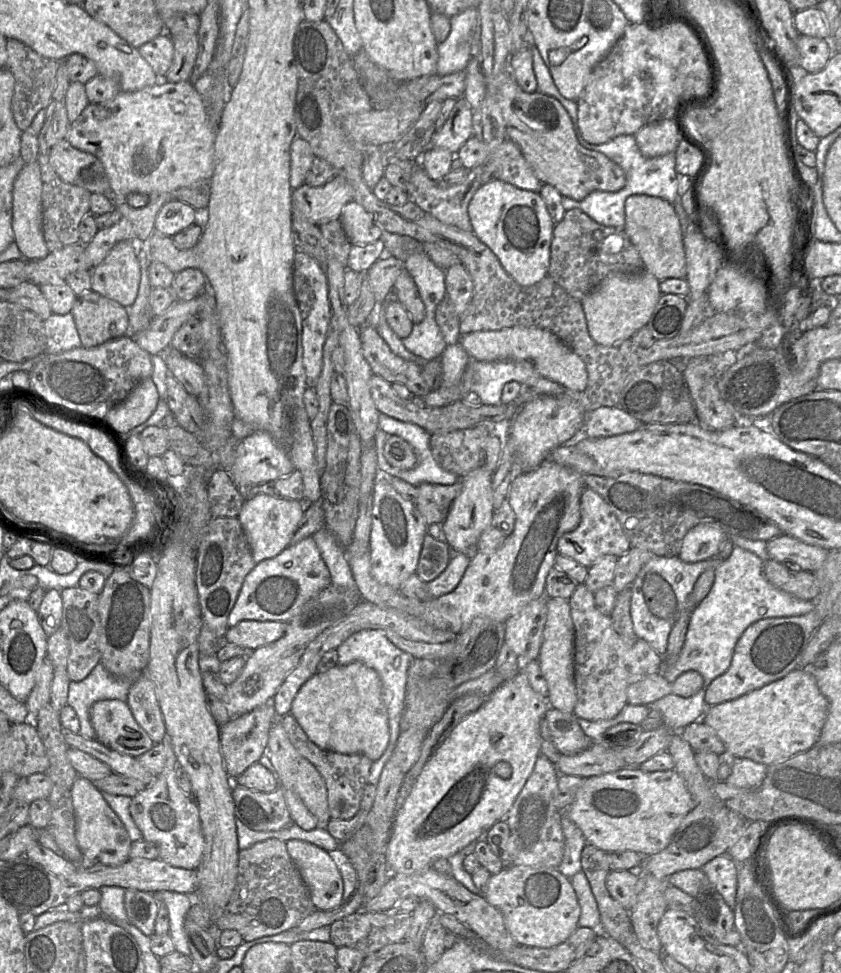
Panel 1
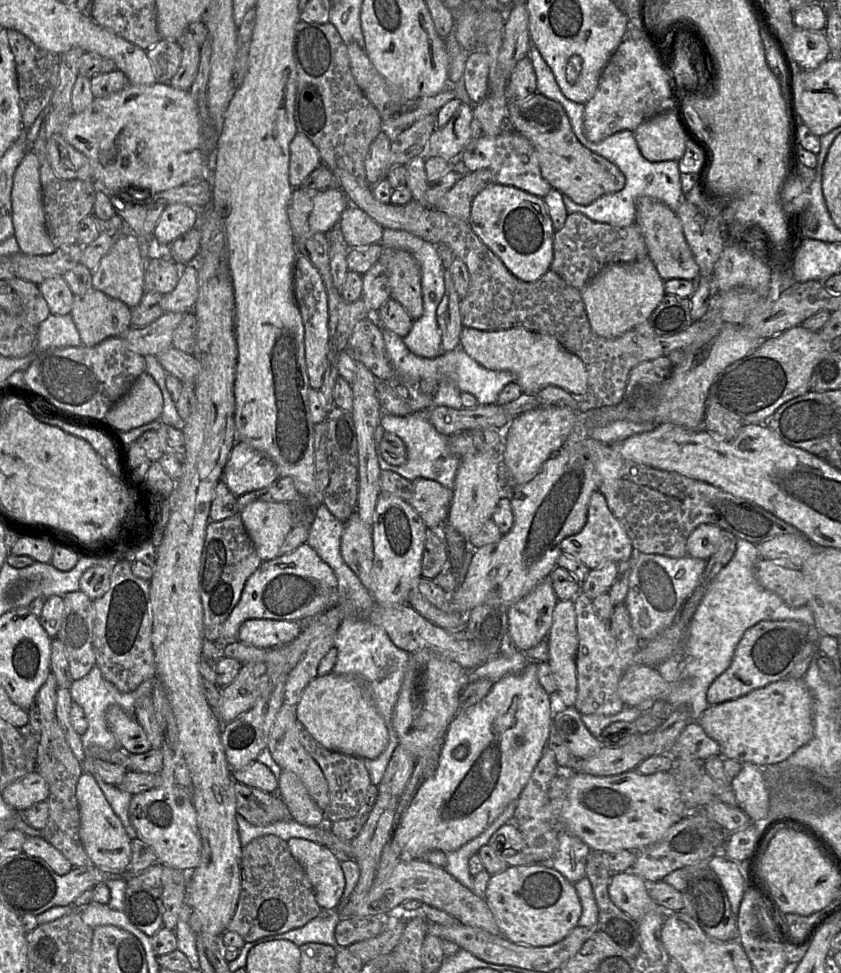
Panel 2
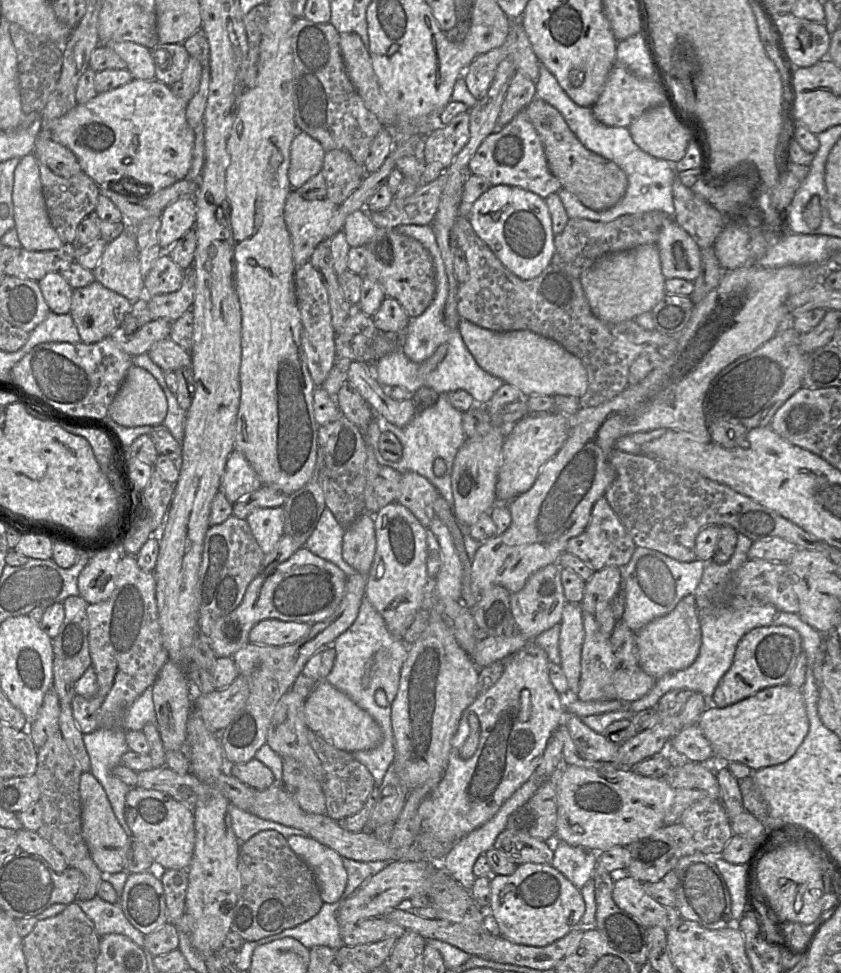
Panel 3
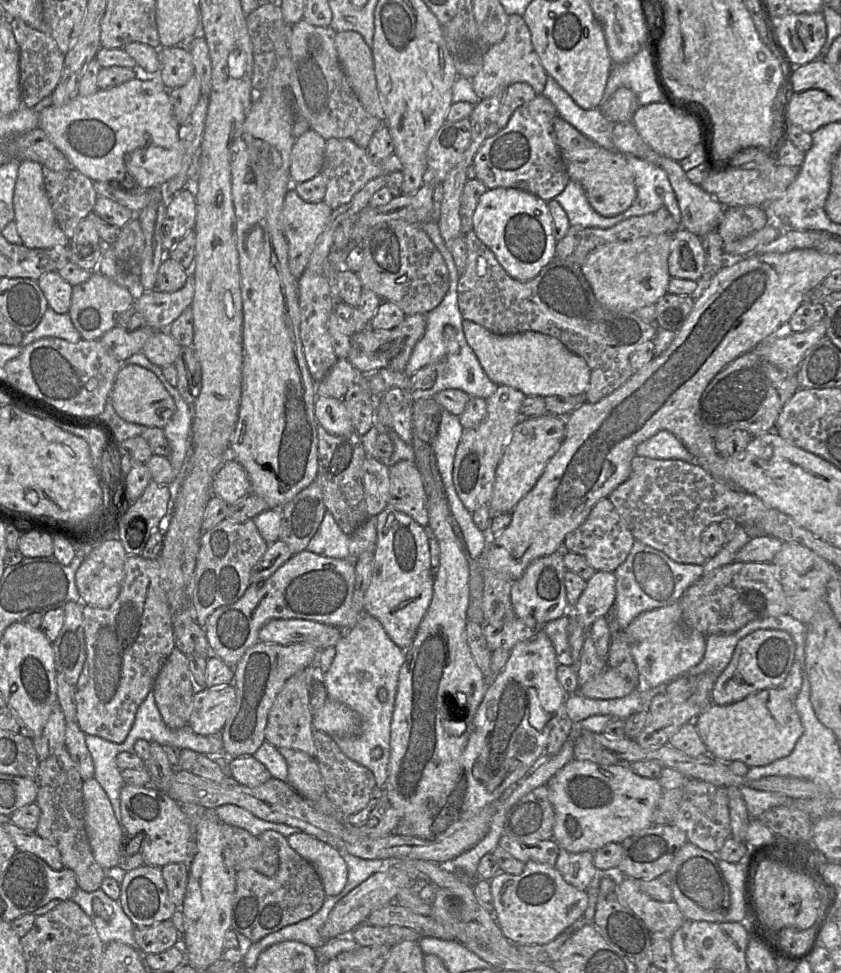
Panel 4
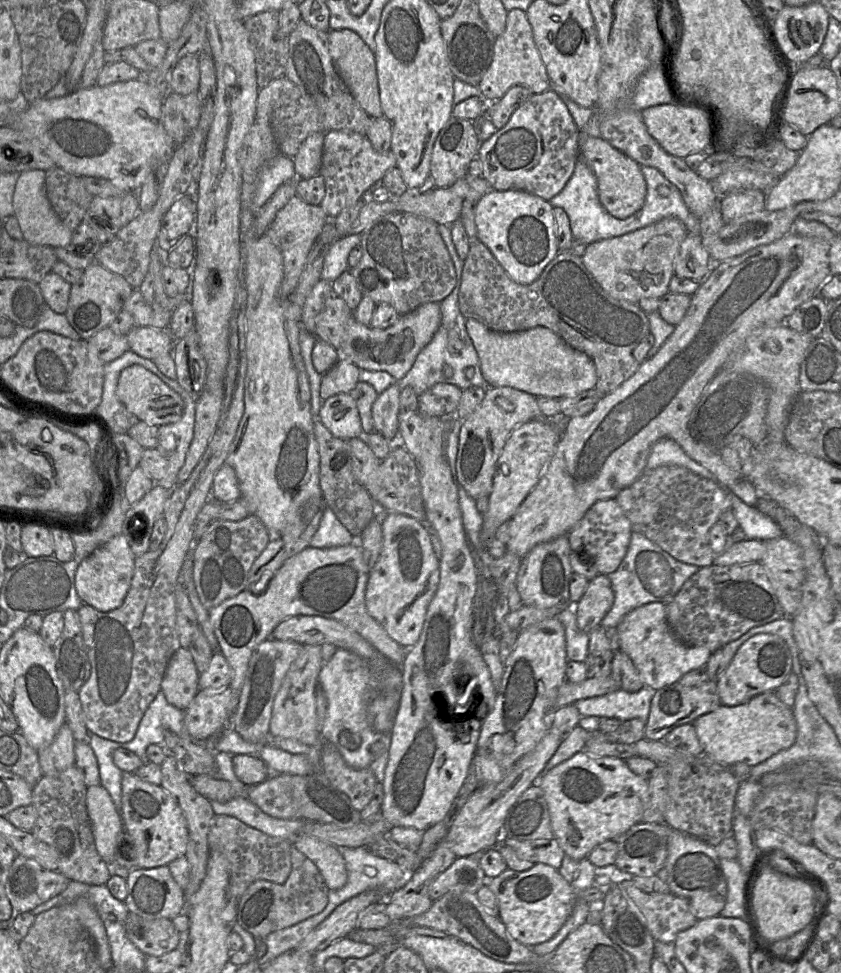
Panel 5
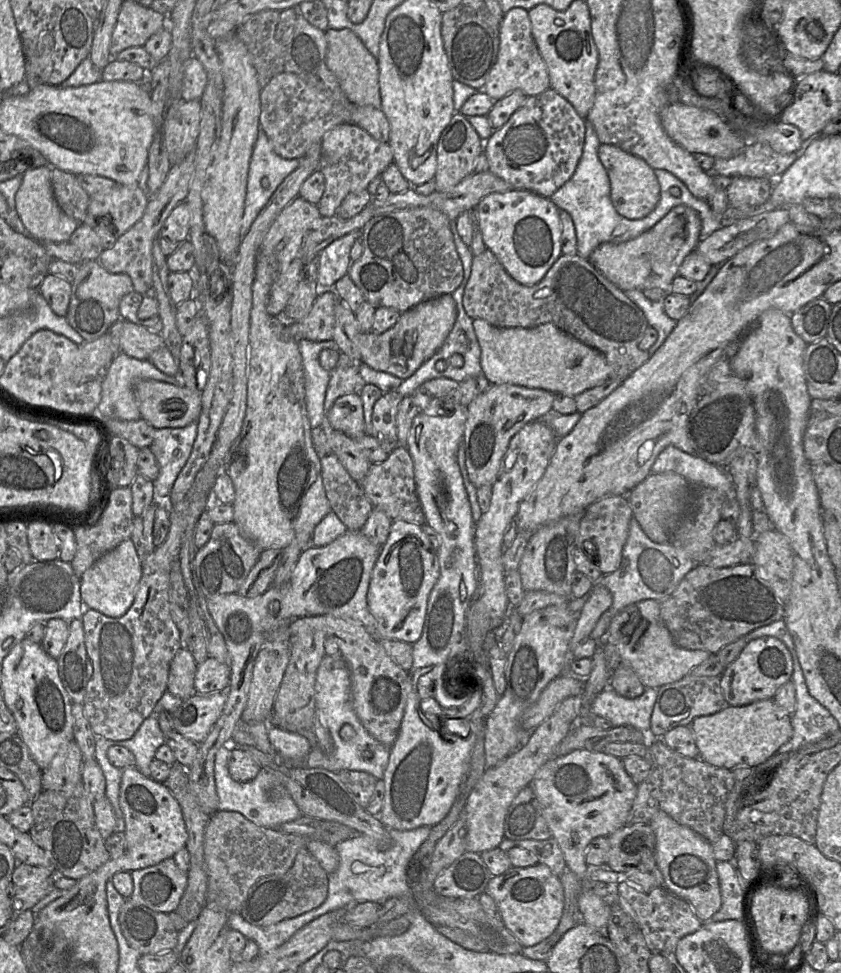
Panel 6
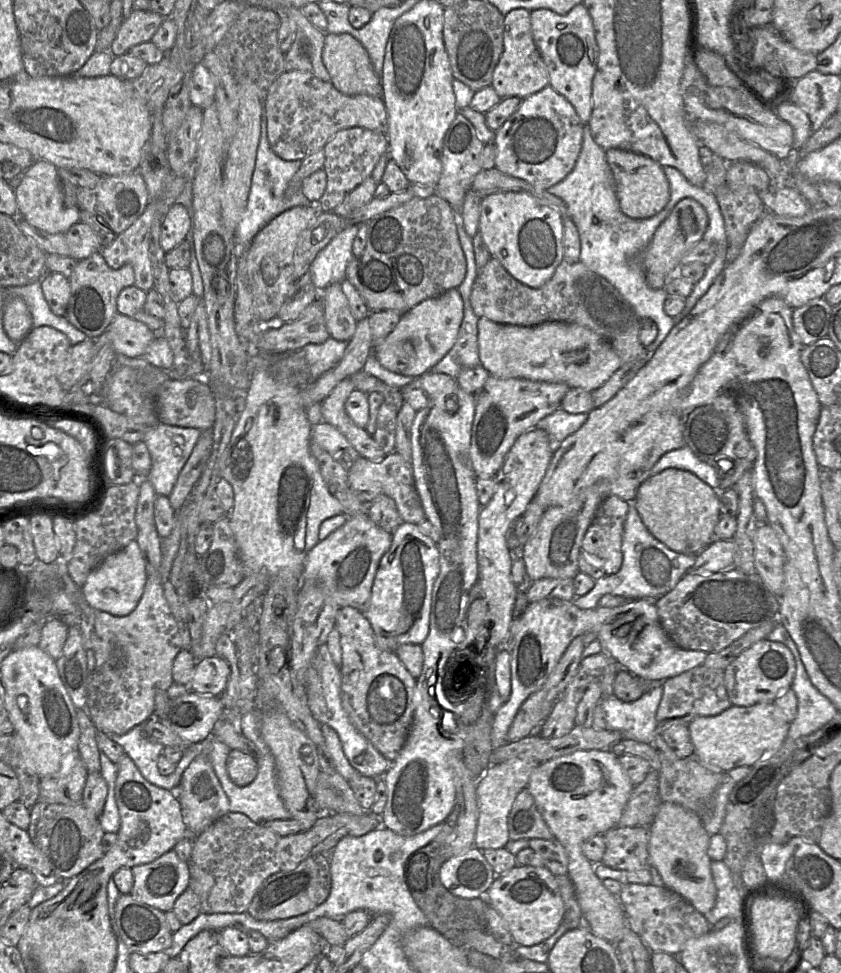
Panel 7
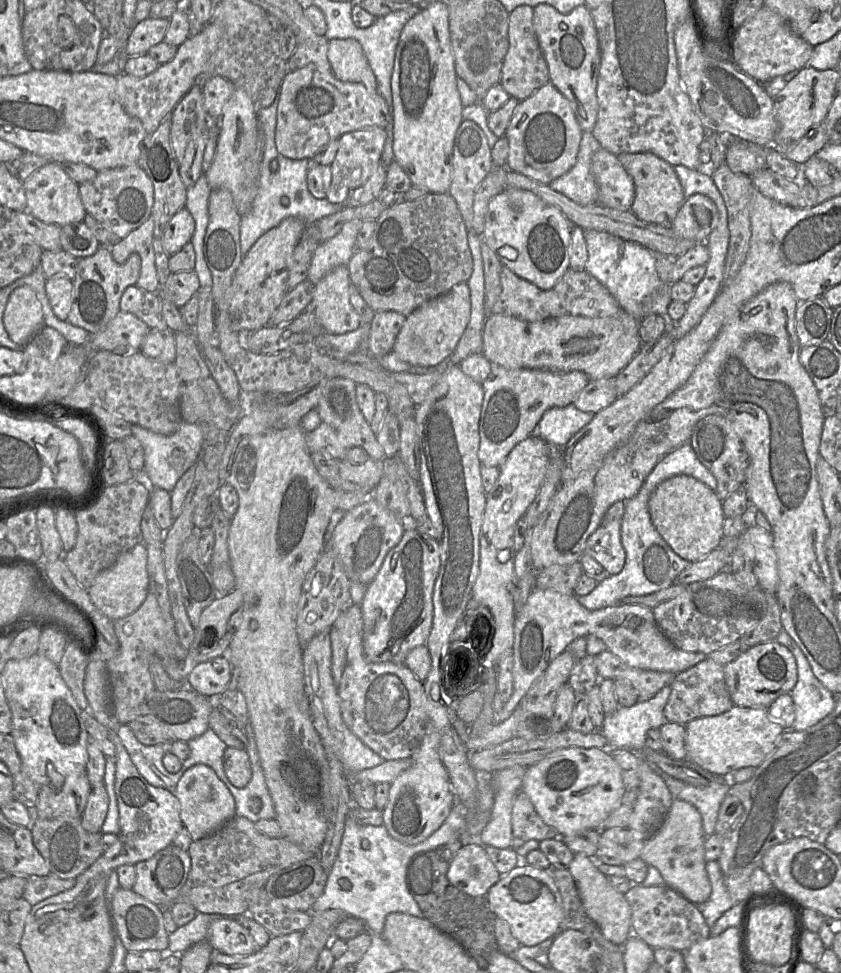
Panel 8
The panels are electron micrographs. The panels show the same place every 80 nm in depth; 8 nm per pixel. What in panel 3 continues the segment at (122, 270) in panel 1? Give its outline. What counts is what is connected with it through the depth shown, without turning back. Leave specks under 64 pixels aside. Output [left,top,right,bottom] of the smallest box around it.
[93,231,145,301]

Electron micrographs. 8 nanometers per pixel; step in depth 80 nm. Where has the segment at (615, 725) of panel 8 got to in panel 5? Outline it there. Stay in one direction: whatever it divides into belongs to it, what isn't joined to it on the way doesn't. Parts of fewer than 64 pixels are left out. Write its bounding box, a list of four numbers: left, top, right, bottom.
[574,686,656,722]

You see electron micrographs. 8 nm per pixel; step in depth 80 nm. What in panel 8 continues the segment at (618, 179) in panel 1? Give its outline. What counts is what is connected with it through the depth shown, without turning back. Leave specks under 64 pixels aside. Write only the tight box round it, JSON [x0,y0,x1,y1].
[617,152,686,226]

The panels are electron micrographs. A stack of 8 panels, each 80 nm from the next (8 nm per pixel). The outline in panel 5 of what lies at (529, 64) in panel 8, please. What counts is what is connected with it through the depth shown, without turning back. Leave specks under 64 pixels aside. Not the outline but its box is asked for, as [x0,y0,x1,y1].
[478,9,551,102]

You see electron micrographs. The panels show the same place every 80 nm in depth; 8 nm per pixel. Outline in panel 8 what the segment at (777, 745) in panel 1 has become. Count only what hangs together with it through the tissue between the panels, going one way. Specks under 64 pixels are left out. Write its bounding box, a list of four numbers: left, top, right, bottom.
[685,705,785,777]

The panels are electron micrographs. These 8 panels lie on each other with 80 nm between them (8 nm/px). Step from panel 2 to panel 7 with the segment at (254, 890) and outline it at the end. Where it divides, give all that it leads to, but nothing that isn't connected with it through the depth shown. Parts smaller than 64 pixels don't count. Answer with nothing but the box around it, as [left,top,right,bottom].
[247,854,331,921]

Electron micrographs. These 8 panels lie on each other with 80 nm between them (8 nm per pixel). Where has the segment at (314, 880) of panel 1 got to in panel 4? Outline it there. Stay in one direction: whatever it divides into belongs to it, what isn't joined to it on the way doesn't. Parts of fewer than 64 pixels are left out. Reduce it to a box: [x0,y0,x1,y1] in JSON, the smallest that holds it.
[287,832,348,895]

